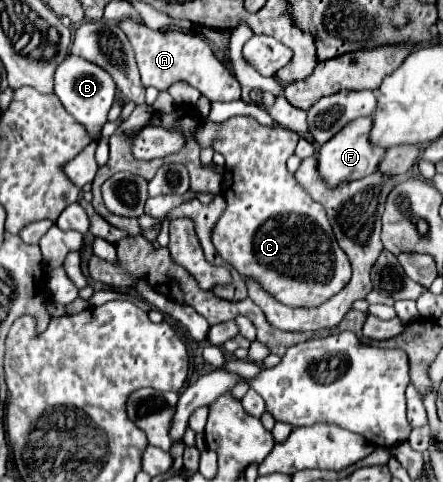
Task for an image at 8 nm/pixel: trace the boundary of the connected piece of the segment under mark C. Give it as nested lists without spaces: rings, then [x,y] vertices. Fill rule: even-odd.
[[[234,116],[226,122],[202,120],[196,132],[200,148],[212,148],[226,158],[226,174],[222,180],[222,196],[228,202],[222,218],[218,220],[212,242],[220,256],[232,264],[242,276],[254,276],[276,300],[288,306],[312,308],[338,294],[350,280],[350,262],[338,246],[332,226],[324,208],[310,198],[308,192],[298,188],[294,176],[286,170],[286,160],[294,154],[298,134],[282,126],[266,128],[252,116]]]

